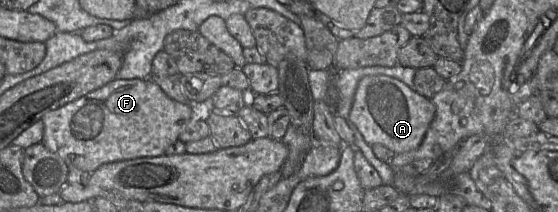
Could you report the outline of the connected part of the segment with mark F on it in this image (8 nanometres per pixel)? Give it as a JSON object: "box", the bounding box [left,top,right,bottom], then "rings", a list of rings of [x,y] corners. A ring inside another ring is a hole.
{"box":[42,78,201,173],"rings":[[[116,78],[45,114],[42,143],[59,155],[67,166],[92,173],[111,162],[165,155],[166,149],[201,112],[201,107],[168,97],[152,78]]]}

